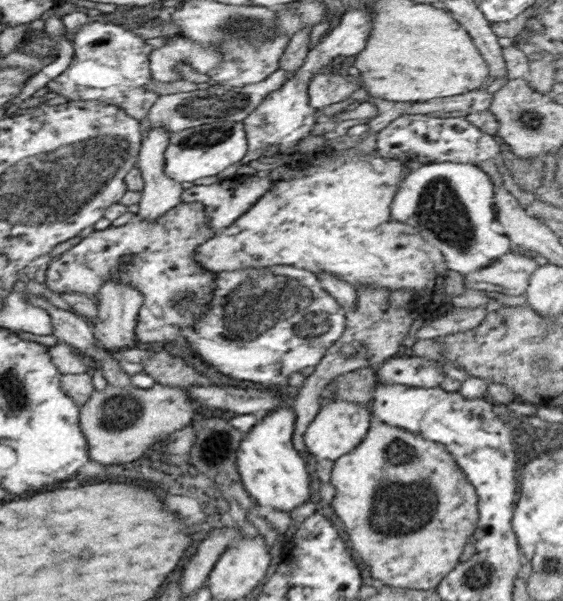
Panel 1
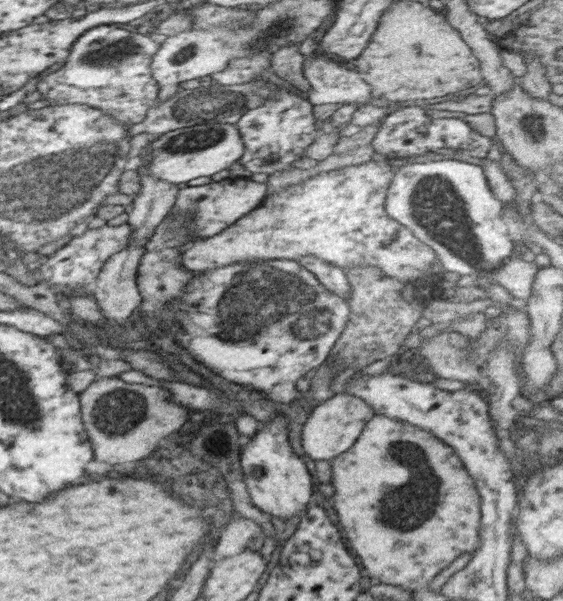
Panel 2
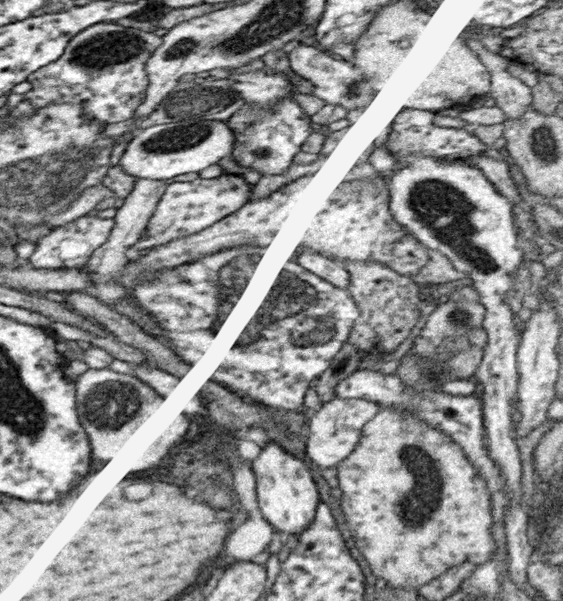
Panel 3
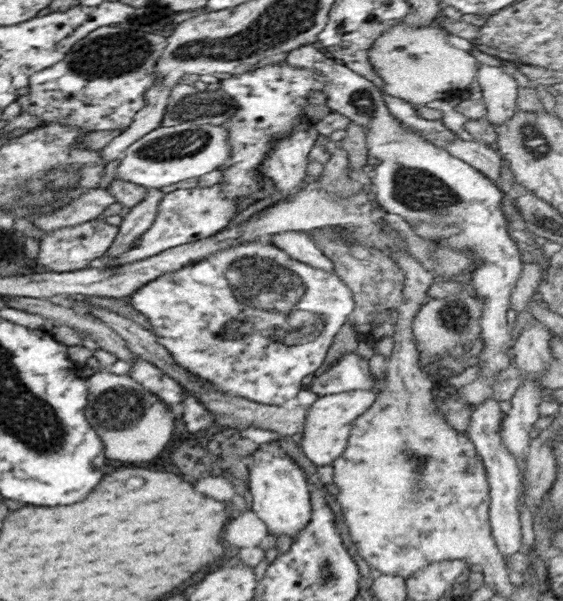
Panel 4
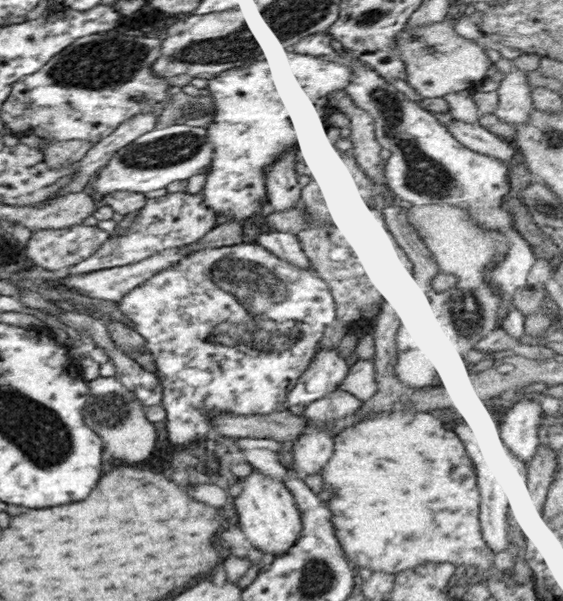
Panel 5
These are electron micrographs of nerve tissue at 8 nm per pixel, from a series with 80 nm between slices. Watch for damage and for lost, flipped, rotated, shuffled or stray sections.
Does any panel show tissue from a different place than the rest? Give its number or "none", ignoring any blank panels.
none

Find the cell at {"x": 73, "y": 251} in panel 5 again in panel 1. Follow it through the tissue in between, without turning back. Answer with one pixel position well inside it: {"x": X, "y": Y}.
{"x": 176, "y": 289}

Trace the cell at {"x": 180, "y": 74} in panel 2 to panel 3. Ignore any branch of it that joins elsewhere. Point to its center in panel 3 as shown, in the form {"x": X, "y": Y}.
{"x": 218, "y": 42}

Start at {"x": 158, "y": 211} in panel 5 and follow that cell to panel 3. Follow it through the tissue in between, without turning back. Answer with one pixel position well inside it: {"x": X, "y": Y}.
{"x": 187, "y": 208}

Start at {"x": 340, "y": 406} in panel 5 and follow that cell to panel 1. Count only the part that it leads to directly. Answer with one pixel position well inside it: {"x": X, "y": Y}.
{"x": 339, "y": 429}

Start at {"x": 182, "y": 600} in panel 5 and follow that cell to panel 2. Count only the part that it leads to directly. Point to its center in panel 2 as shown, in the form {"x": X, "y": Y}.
{"x": 233, "y": 580}

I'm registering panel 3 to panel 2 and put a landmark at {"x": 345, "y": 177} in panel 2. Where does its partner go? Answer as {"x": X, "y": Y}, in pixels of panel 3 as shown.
{"x": 354, "y": 184}

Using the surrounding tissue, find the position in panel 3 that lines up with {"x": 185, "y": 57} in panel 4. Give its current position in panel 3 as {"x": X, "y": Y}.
{"x": 181, "y": 54}

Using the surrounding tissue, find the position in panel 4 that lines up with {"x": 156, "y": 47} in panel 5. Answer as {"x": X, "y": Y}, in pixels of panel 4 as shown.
{"x": 163, "y": 43}

